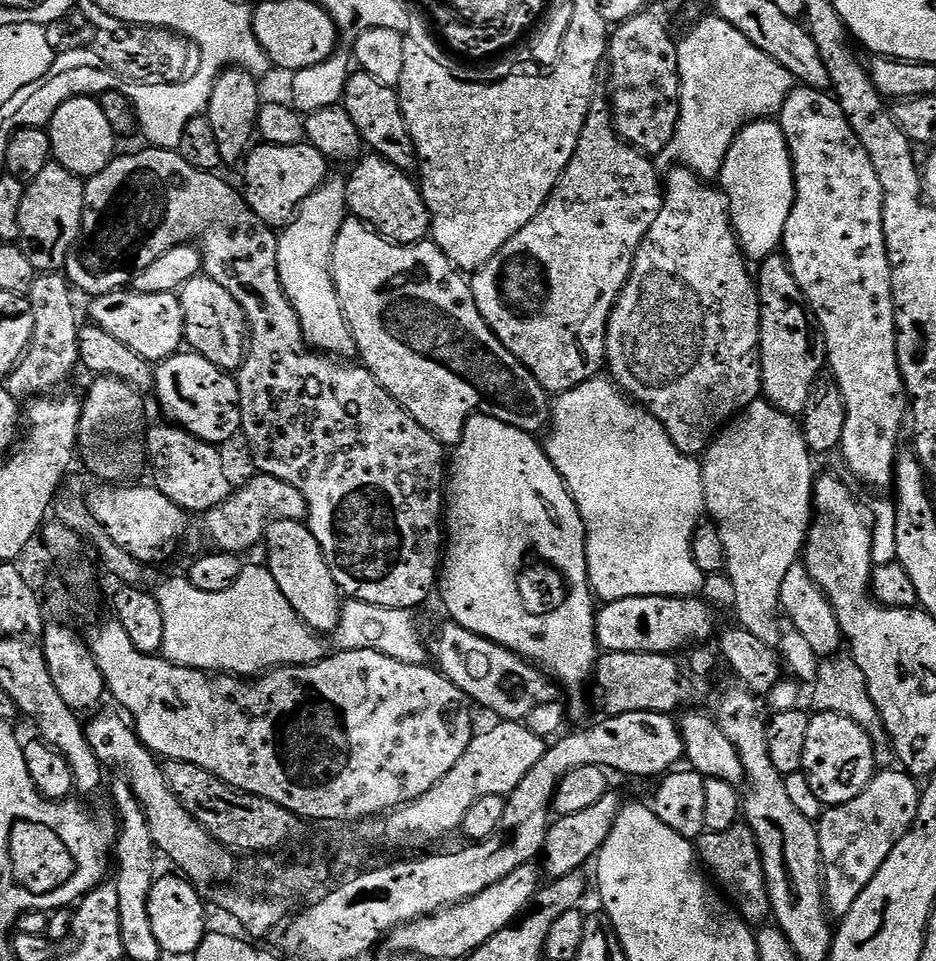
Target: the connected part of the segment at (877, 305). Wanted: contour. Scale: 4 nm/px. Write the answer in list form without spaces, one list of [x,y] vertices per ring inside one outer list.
[[[793,87],[792,93],[788,95],[782,106],[778,123],[792,155],[792,173],[796,179],[796,197],[794,198],[790,218],[786,218],[782,255],[788,262],[789,270],[794,274],[794,282],[798,282],[802,294],[806,294],[806,302],[814,310],[816,321],[820,324],[826,342],[826,350],[828,351],[826,364],[830,369],[831,379],[835,380],[838,390],[842,394],[842,402],[846,402],[846,430],[842,430],[842,442],[838,452],[839,455],[844,455],[849,470],[862,483],[869,484],[872,488],[891,489],[894,484],[896,458],[902,451],[900,435],[906,432],[906,421],[910,416],[910,405],[908,403],[908,392],[904,389],[904,383],[902,382],[902,374],[898,370],[892,275],[890,274],[890,258],[886,254],[886,238],[882,230],[882,185],[878,183],[878,174],[874,174],[874,166],[870,163],[870,154],[866,154],[866,150],[862,150],[862,142],[858,142],[858,134],[854,134],[854,130],[850,130],[850,122],[846,122],[846,114],[842,114],[842,106],[837,102],[835,95],[818,88]]]

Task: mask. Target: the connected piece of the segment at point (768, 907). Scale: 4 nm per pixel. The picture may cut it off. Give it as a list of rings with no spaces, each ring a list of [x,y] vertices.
[[[737,822],[730,830],[721,832],[705,831],[704,835],[695,841],[694,847],[699,863],[707,869],[719,891],[731,901],[749,925],[757,926],[756,924],[772,916],[772,899],[768,896],[760,846],[747,823]]]

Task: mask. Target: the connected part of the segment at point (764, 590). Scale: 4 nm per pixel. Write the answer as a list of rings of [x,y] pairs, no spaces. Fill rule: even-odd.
[[[761,398],[719,433],[709,445],[701,465],[705,511],[719,530],[726,550],[724,572],[732,584],[737,623],[774,649],[779,649],[784,629],[779,614],[781,584],[790,567],[799,561],[814,518],[812,492],[816,470],[812,460],[813,453],[806,446],[803,429],[795,417],[786,415]]]

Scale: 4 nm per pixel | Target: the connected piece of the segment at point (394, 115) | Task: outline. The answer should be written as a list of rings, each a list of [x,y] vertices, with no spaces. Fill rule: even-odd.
[[[356,70],[349,75],[346,82],[342,103],[346,114],[350,114],[350,122],[358,126],[358,134],[375,155],[398,166],[398,170],[403,172],[412,174],[417,171],[418,161],[414,142],[410,138],[410,130],[402,114],[400,93],[396,88],[382,86],[378,78],[370,78],[370,74]]]

